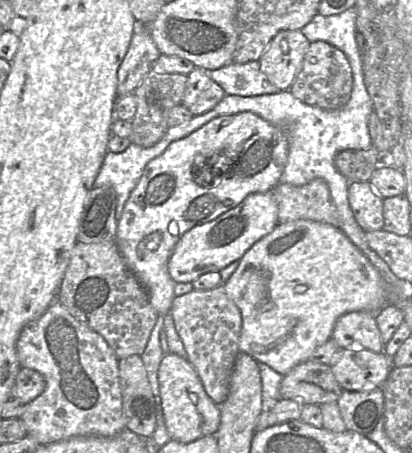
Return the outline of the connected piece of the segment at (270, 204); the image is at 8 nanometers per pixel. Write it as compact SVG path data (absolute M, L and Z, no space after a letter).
M273 192L254 193L238 206L204 225L186 232L176 244L168 261L168 273L176 283L192 283L209 272L219 272L243 255L278 224L278 206Z

